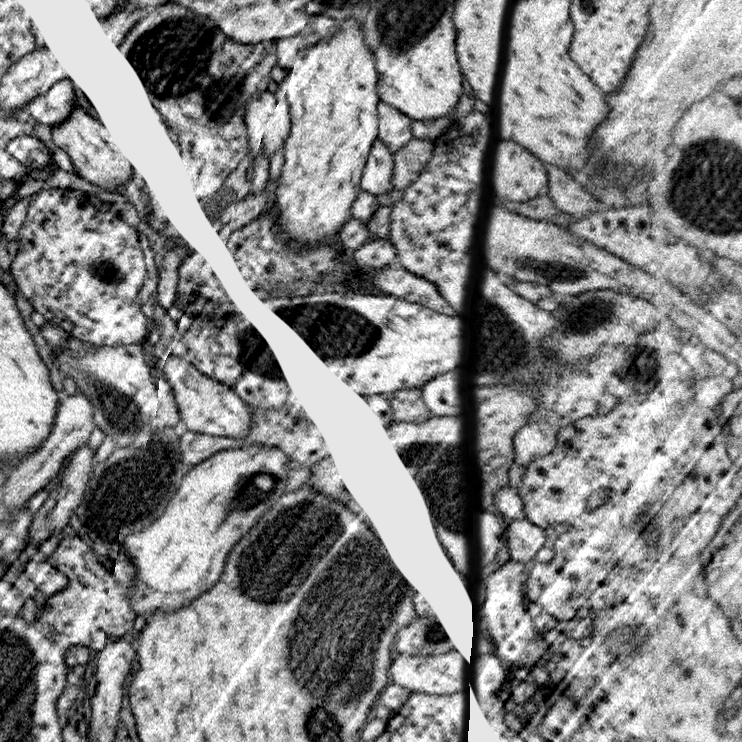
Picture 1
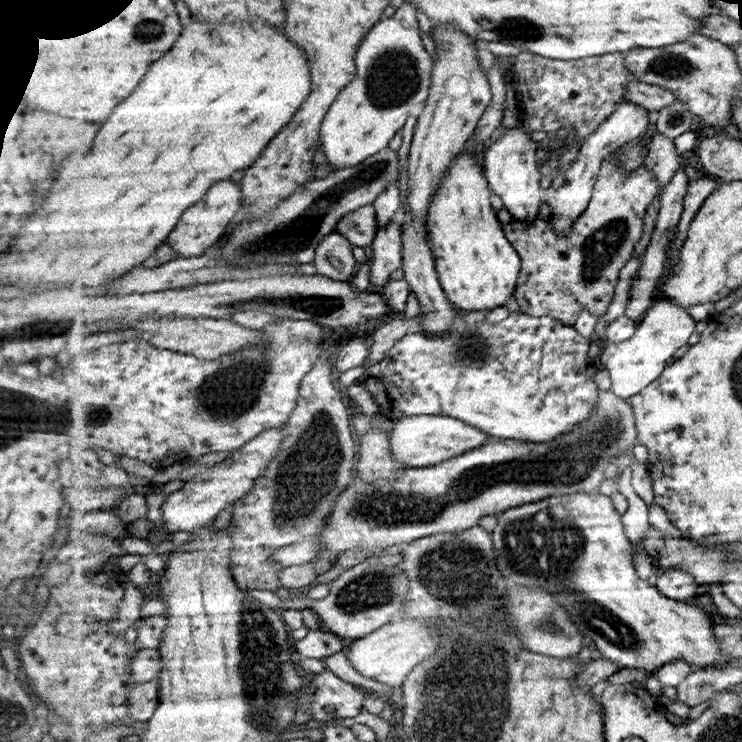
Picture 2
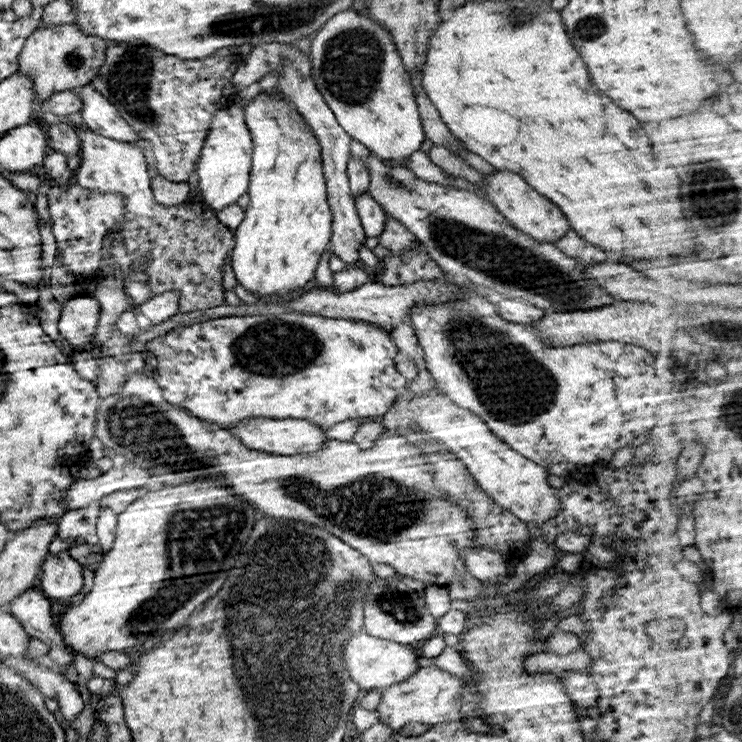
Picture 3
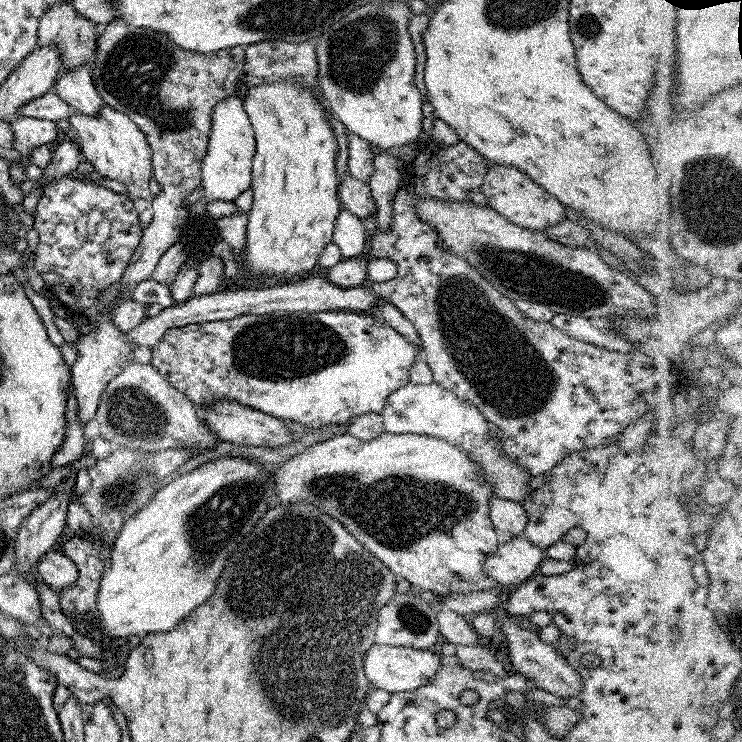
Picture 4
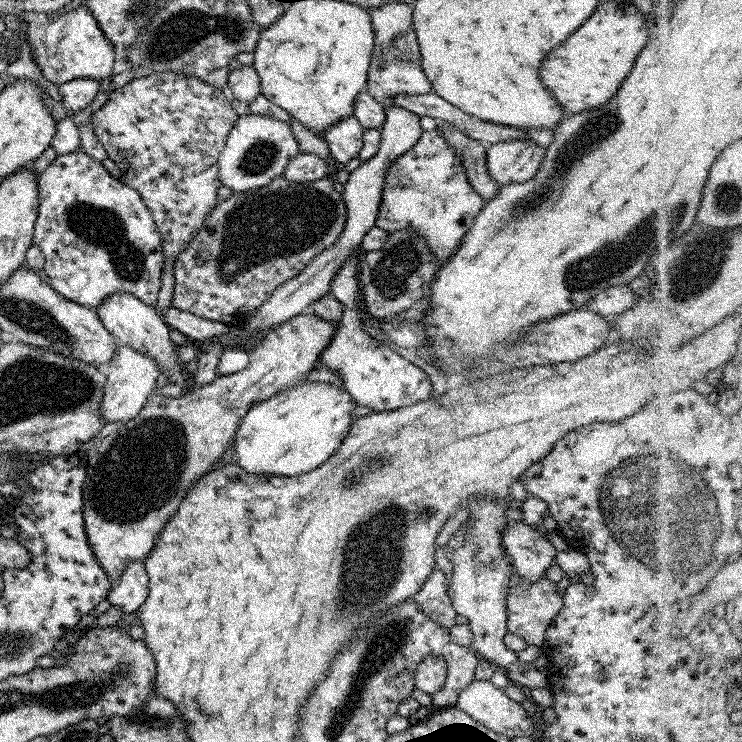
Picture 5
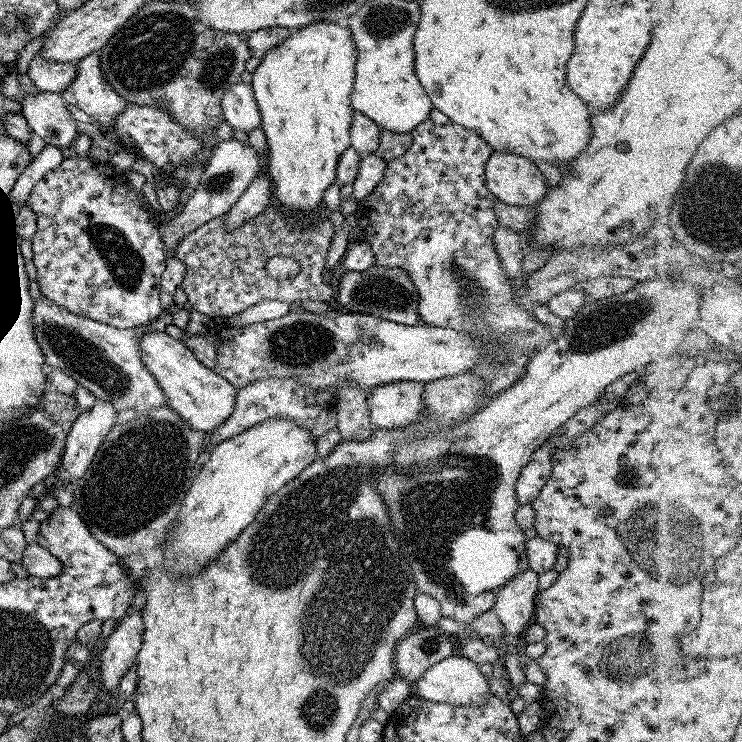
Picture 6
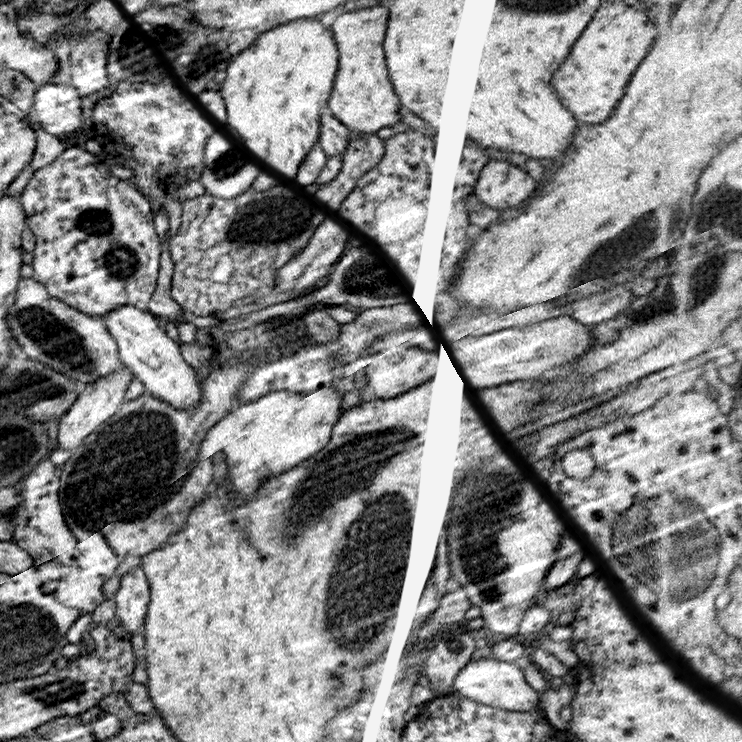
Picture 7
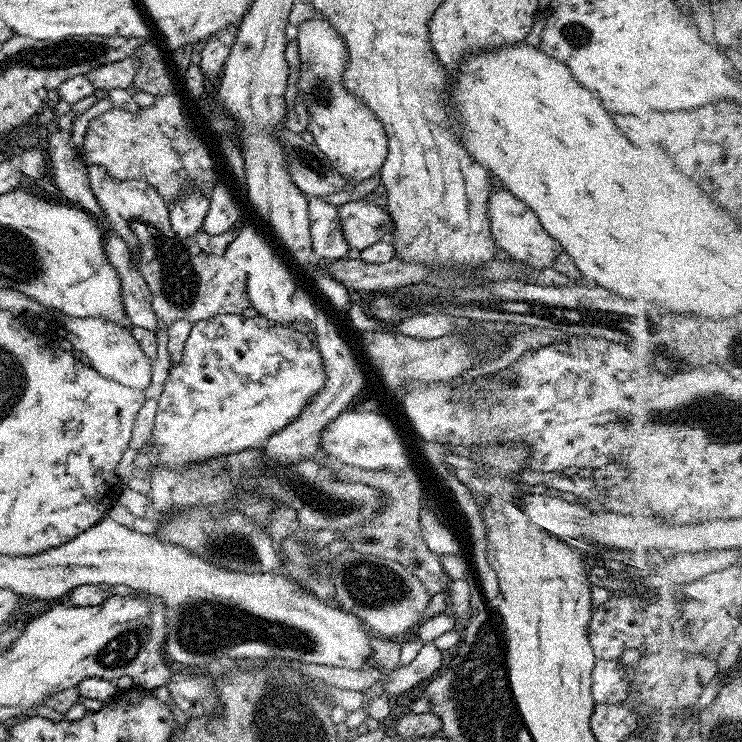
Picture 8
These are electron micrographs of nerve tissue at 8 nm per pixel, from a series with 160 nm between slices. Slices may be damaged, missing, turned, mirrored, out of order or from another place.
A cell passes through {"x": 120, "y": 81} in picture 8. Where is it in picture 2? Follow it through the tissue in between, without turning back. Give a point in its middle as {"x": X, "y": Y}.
{"x": 653, "y": 98}

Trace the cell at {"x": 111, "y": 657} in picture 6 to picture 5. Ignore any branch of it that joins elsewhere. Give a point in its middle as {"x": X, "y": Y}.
{"x": 130, "y": 593}

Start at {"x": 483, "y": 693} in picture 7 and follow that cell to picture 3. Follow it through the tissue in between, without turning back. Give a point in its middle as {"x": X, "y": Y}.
{"x": 374, "y": 664}

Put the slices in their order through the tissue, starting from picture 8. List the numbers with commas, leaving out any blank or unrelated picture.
8, 2, 3, 4, 1, 6, 7, 5

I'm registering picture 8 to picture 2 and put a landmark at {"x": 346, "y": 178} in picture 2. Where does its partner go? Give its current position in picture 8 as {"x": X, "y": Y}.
{"x": 365, "y": 180}

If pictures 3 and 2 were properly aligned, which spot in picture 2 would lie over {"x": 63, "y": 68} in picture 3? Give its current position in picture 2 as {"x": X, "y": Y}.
{"x": 678, "y": 68}

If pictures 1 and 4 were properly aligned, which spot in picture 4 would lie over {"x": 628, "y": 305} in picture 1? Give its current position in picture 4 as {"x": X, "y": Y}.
{"x": 632, "y": 322}

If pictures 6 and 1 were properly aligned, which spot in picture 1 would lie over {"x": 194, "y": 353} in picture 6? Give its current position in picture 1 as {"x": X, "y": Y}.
{"x": 192, "y": 352}

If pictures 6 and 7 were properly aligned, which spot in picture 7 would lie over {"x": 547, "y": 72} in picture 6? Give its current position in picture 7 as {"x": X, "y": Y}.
{"x": 546, "y": 84}

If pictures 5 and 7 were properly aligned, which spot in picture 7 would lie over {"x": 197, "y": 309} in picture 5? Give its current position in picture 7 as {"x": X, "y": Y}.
{"x": 186, "y": 303}

